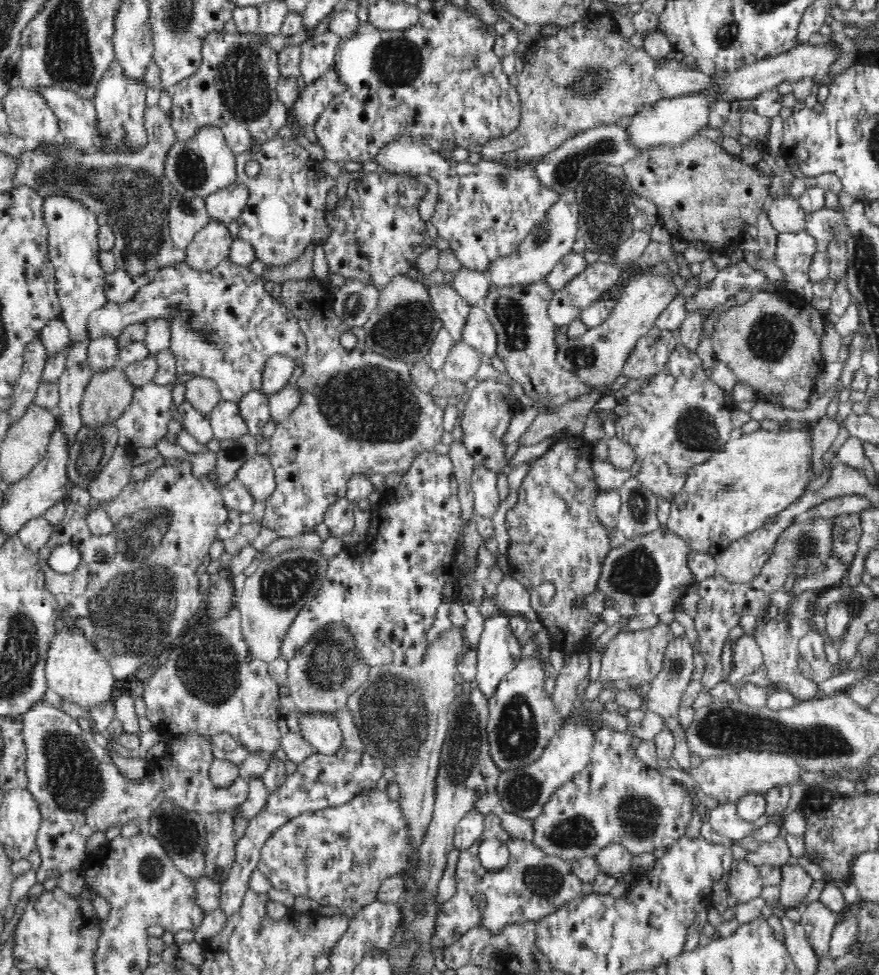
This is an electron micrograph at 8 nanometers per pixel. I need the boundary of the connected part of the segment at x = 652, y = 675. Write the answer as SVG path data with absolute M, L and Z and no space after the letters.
M660 622L653 628L637 632L620 631L602 650L600 676L588 685L584 697L590 701L597 700L604 689L602 682L623 680L639 689L643 684L656 680L664 668L664 658L672 640L675 640L675 636L670 626Z

